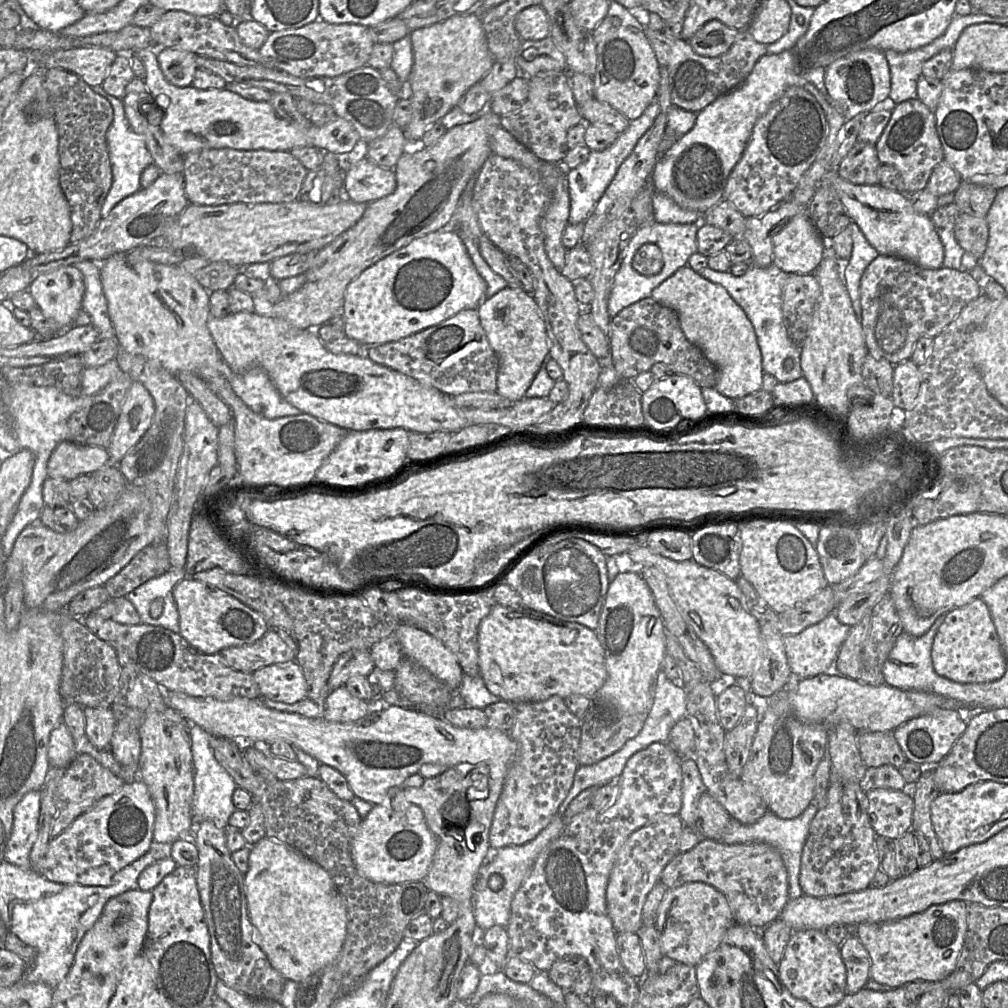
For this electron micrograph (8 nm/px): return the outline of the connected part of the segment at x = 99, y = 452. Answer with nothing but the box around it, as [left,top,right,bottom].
[47,440,112,481]

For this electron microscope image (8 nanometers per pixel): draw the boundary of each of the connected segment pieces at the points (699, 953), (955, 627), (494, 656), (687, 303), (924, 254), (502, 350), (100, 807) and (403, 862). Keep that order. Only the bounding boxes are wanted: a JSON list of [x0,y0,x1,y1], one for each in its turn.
[[655,882,734,966],[931,597,1006,683],[478,604,608,704],[651,266,762,400],[819,170,944,268],[477,286,550,402],[37,778,155,886],[351,802,436,884]]

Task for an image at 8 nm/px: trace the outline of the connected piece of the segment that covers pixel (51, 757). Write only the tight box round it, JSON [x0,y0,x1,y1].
[47,721,77,769]

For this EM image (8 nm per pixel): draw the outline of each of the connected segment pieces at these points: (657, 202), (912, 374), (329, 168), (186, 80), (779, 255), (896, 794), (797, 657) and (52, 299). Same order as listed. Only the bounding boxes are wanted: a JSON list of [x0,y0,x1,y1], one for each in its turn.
[[652,192,702,224],[891,360,920,410],[298,152,352,205],[157,47,197,87],[773,212,827,274],[867,788,913,840],[784,613,850,678],[28,265,85,327]]

